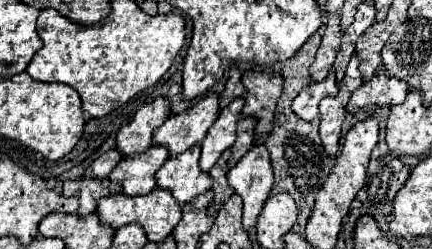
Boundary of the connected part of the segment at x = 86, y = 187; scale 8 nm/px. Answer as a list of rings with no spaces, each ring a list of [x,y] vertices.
[[[79,179],[79,187],[75,191],[79,199],[79,215],[89,215],[97,209],[99,199],[115,195],[121,191],[119,183],[111,183],[107,179]]]

